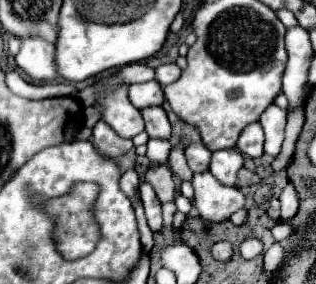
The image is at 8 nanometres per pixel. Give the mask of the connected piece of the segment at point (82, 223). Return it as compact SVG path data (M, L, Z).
M79 182L71 188L69 194L44 202L43 209L57 218L55 240L57 240L57 250L63 252L63 256L69 256L69 258L85 256L93 250L93 244L99 240L99 226L93 216L93 206L95 206L97 196L99 196L99 184Z

